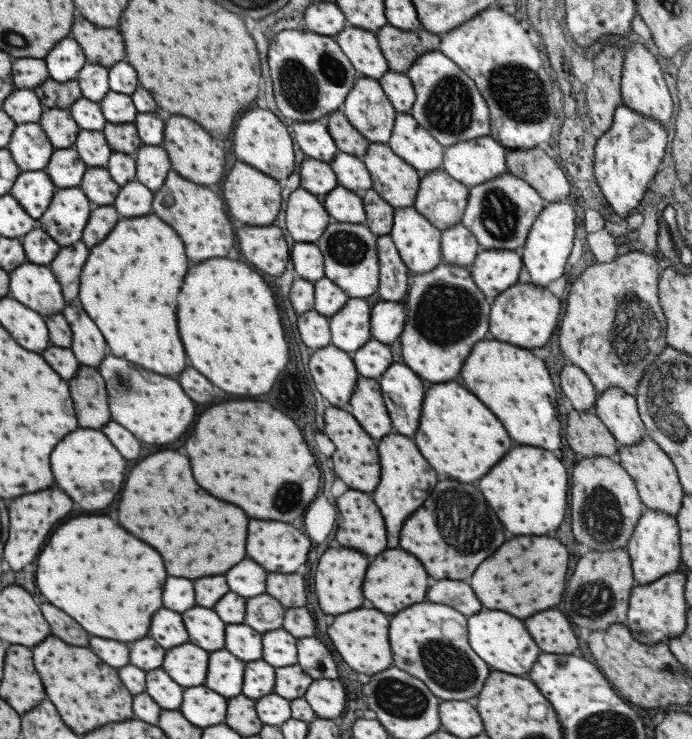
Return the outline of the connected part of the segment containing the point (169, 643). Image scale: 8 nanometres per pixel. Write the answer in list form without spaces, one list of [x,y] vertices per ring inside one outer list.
[[[165,608],[157,610],[149,628],[149,636],[165,650],[187,642],[187,632],[185,632],[181,616],[177,612],[171,612]]]

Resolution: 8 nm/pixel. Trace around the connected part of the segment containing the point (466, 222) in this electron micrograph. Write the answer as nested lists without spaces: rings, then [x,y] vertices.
[[[509,172],[468,189],[461,224],[477,240],[480,250],[511,250],[523,246],[527,232],[545,202],[523,180]]]

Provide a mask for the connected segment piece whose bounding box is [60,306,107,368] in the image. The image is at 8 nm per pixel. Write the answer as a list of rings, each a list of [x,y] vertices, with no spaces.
[[[65,306],[60,313],[67,320],[72,332],[69,350],[77,362],[95,368],[107,354],[105,342],[103,342],[99,330],[87,318],[87,314],[83,314],[83,310],[79,310],[79,306]]]

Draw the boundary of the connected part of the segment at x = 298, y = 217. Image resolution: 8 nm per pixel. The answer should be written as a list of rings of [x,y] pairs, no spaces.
[[[297,187],[285,202],[283,218],[287,232],[294,242],[315,244],[331,220],[321,199],[312,195]]]

